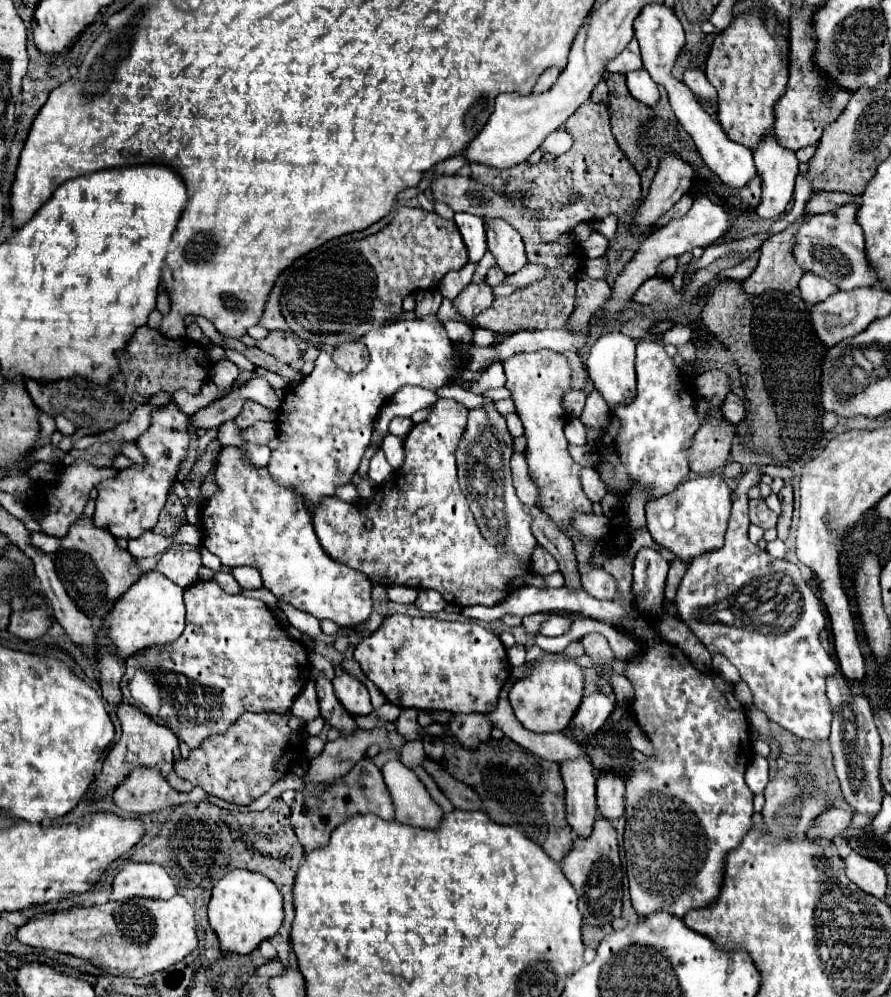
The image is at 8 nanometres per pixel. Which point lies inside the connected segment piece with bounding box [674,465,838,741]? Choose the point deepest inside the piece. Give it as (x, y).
(767, 625)

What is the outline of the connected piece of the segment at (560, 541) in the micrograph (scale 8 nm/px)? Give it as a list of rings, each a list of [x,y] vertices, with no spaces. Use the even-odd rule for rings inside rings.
[[[526,507],[526,511],[532,519],[532,533],[534,533],[538,545],[542,545],[558,561],[560,573],[564,575],[564,587],[578,591],[580,589],[580,573],[576,567],[572,541],[538,507],[534,507],[534,509]]]

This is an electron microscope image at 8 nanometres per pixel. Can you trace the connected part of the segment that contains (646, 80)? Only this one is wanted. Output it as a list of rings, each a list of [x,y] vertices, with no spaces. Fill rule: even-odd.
[[[646,69],[626,73],[626,83],[628,83],[628,89],[634,95],[634,99],[638,99],[650,107],[658,103],[658,99],[660,99],[658,85],[652,81],[652,77],[648,75]]]

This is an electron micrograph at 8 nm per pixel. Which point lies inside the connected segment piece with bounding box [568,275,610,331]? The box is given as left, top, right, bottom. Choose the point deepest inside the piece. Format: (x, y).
(591, 292)

